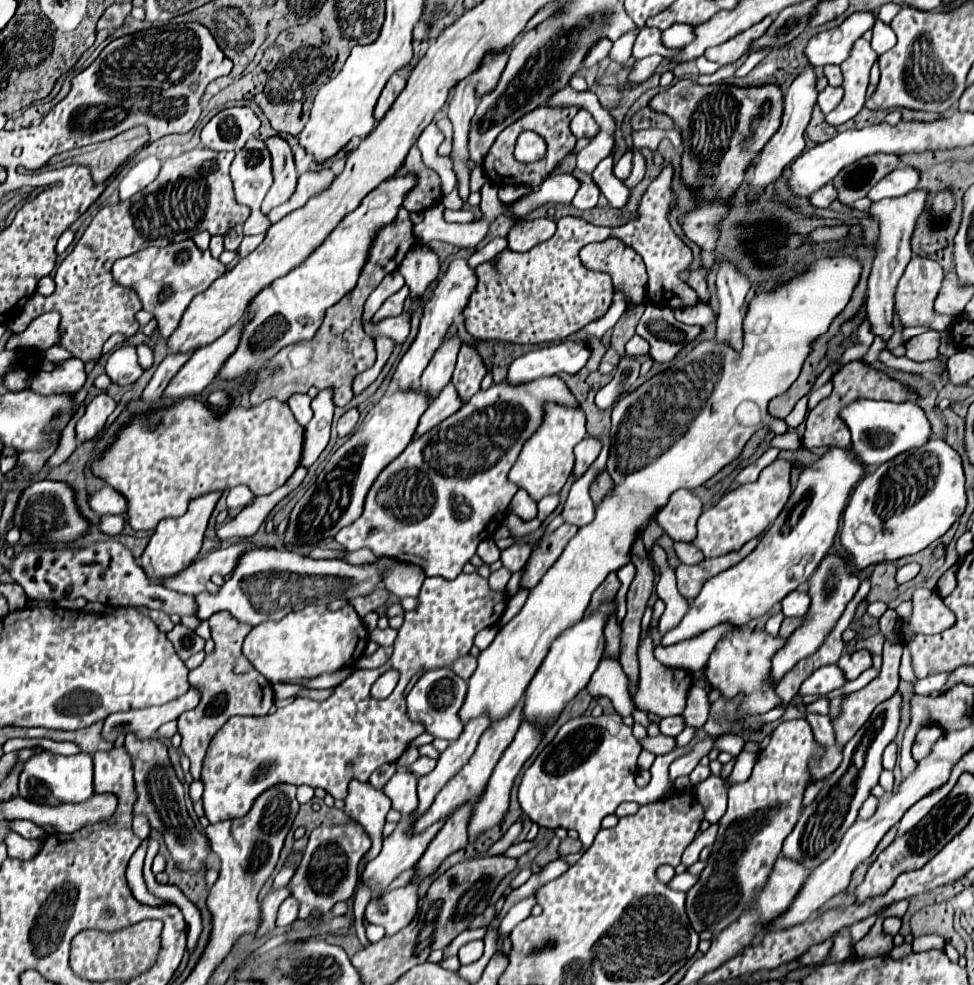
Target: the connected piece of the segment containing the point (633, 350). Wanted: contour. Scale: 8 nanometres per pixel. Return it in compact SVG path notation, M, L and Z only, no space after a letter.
M633 336L629 342L627 342L627 346L625 346L625 352L627 352L627 356L647 356L647 352L649 352L649 344L641 338L641 336Z

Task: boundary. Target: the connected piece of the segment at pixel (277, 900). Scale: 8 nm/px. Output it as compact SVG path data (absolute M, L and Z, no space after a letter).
M285 886L285 888L271 890L271 892L265 896L265 900L263 900L263 904L261 904L263 924L261 924L261 928L257 930L259 936L263 936L263 934L267 934L267 932L271 932L271 930L275 928L275 916L277 916L277 910L279 910L281 902L283 902L285 898L289 898L289 896L291 896L291 890L289 890L287 886Z

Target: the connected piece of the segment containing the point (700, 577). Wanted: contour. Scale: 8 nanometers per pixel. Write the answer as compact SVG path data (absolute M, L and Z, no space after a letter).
M757 538L749 540L741 550L735 550L731 554L725 554L725 556L719 556L719 558L707 558L695 566L685 566L685 564L679 564L677 568L677 586L679 586L679 592L681 596L685 596L687 600L693 600L701 586L705 584L705 580L717 576L719 572L735 566L737 562L741 562L753 548L757 546Z

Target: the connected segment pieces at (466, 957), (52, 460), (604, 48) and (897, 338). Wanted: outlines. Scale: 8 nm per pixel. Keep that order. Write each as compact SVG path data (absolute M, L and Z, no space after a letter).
M477 940L477 942L469 942L469 944L465 944L465 946L459 950L457 958L459 958L461 966L463 966L463 964L471 964L471 962L479 960L479 958L481 958L481 952L483 952L483 942Z
M82 402L75 416L73 416L73 418L69 421L69 424L67 424L63 430L59 446L47 461L47 466L59 466L61 462L66 461L70 457L70 455L75 451L75 448L77 448L79 445L75 432L75 424L77 423L77 420L79 420L79 418L81 418L81 416L84 414L85 408L86 404Z
M607 40L599 42L599 44L589 52L589 58L585 58L583 68L589 68L589 66L593 66L593 64L599 64L599 62L609 54L609 50L611 50L611 42L607 42Z
M893 314L893 327L894 327L894 334L891 337L891 340L887 343L887 350L892 352L895 348L899 347L902 343L902 331L904 330L903 326L899 322L899 318L897 318L897 314Z

